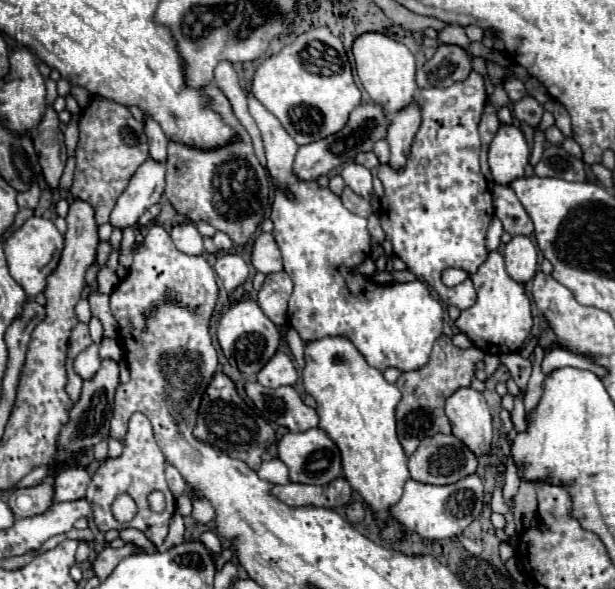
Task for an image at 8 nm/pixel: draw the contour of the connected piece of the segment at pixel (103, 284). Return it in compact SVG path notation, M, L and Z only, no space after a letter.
M114 250L110 254L110 260L108 260L106 268L102 268L98 272L98 288L96 288L96 292L110 294L120 284L118 276L116 276L116 268L118 268L118 250Z

